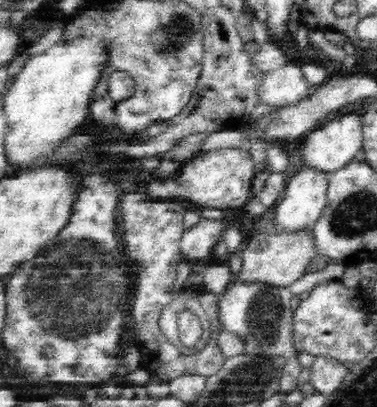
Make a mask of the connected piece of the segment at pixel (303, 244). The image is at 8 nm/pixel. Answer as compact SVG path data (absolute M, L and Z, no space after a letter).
M309 231L295 235L260 233L248 239L239 254L242 258L242 267L238 273L232 273L230 285L264 283L284 287L288 287L300 277L306 262L315 255Z

